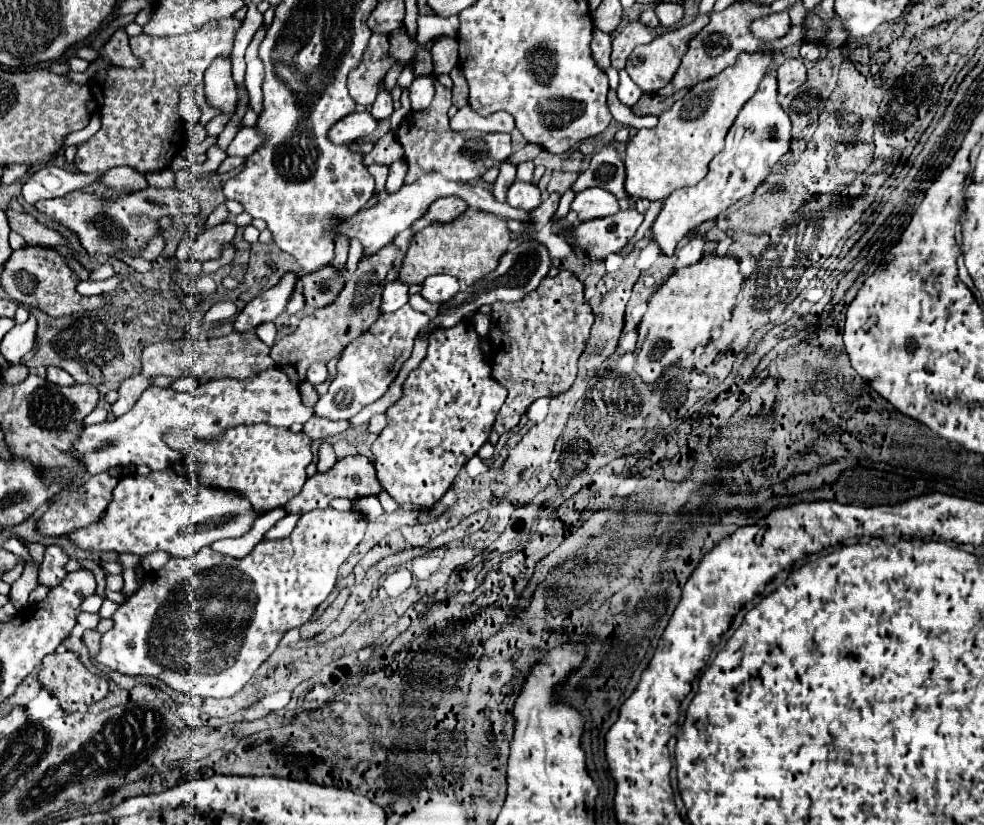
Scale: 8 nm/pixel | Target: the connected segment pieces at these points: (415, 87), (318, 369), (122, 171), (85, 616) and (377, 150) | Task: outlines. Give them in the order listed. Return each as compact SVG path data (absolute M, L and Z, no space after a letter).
M435 74L417 76L409 90L411 90L411 108L413 110L427 108L435 96Z
M313 364L309 370L307 370L307 382L309 384L313 384L313 386L317 386L317 384L321 384L321 382L325 382L327 380L327 368L321 364Z
M131 166L112 168L103 174L100 181L120 193L129 192L129 190L143 190L148 187L145 174L137 172Z
M81 612L79 616L77 616L77 622L83 626L83 628L97 628L97 624L99 624L99 620L101 620L101 616L99 614L91 614L91 612Z
M387 132L383 138L375 142L375 148L369 154L365 154L365 164L391 166L401 156L403 156L403 148L399 148L399 142L395 140L395 132Z

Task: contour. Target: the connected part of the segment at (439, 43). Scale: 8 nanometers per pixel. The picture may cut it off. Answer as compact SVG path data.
M437 36L431 44L431 56L433 56L433 72L435 74L449 74L453 66L459 62L457 54L457 40L449 36Z

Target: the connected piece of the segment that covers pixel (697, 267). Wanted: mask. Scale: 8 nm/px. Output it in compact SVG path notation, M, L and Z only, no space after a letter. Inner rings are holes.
M715 254L703 256L697 264L675 270L665 284L659 286L655 296L649 300L649 308L637 326L637 364L635 372L645 384L657 382L667 368L671 368L685 350L707 346L713 328L721 326L731 316L735 296L739 294L743 278L739 264L733 258L719 258Z

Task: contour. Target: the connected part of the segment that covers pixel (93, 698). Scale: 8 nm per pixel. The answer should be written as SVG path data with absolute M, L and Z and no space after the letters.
M69 650L65 654L49 654L43 658L41 670L39 670L39 682L43 684L43 688L47 688L53 696L59 698L59 704L65 712L77 712L93 702L99 702L107 696L107 690L109 690L107 678L101 678L89 672L81 662L79 654Z

